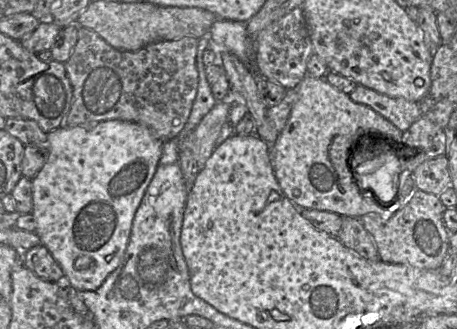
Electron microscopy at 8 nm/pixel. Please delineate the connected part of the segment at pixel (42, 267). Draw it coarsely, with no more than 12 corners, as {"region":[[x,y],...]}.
{"region":[[45,246],[20,258],[39,278],[61,289],[72,288]]}

